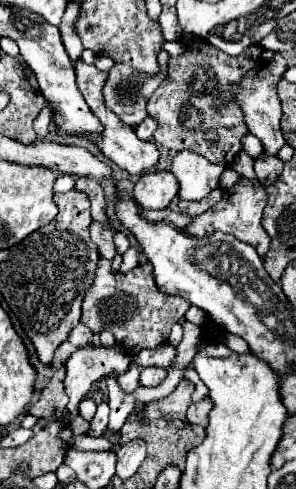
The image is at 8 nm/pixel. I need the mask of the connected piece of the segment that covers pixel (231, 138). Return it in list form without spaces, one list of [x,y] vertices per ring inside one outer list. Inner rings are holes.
[[[180,39],[180,41],[186,47],[184,55],[168,57],[168,77],[152,93],[146,107],[148,115],[158,121],[158,129],[154,131],[154,141],[170,151],[190,149],[212,163],[230,165],[230,161],[242,151],[242,139],[248,133],[248,129],[238,105],[226,105],[220,111],[214,111],[212,101],[226,85],[238,83],[244,77],[246,69],[250,71],[254,67],[262,47],[250,45],[238,57],[230,57],[228,53],[214,49],[214,45],[202,39],[190,39],[190,41]],[[208,129],[214,129],[218,133],[216,143],[208,143],[204,139],[204,133]]]

